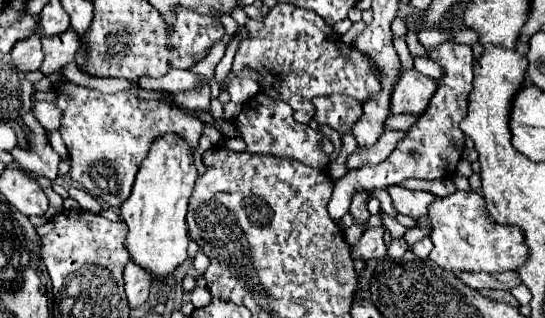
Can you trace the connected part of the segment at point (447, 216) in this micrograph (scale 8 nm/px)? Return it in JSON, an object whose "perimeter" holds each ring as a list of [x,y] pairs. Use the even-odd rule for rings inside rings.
{"perimeter":[[[454,192],[444,198],[434,198],[428,206],[428,218],[432,226],[434,250],[430,260],[444,270],[470,270],[470,272],[506,272],[518,270],[528,254],[524,236],[516,226],[502,226],[492,220],[486,210],[486,202],[478,192]]]}

